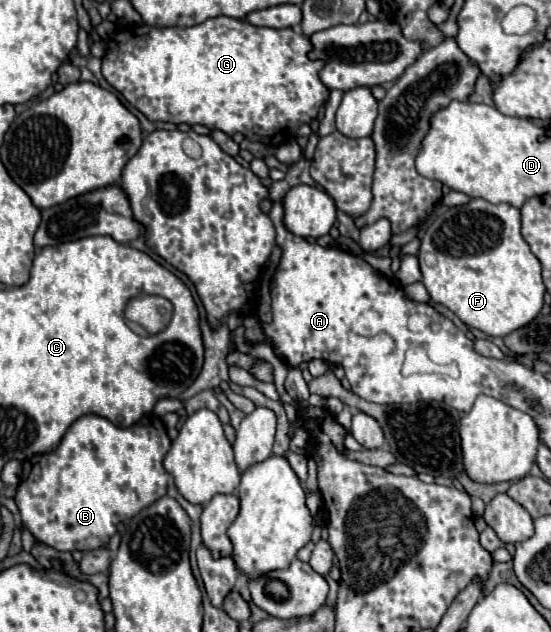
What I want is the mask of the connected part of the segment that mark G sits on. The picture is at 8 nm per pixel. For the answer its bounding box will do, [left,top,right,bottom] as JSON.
[102,16,330,148]

